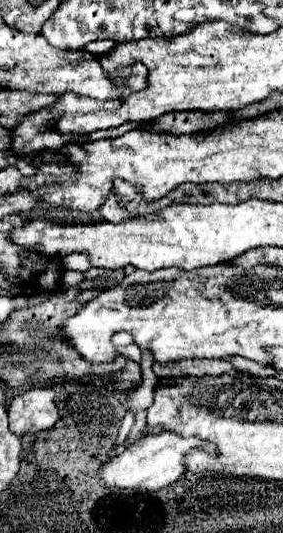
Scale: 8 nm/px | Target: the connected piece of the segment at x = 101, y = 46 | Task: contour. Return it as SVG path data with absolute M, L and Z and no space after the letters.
M98 40L88 43L85 49L94 54L104 54L112 50L116 45L117 42L112 40Z

